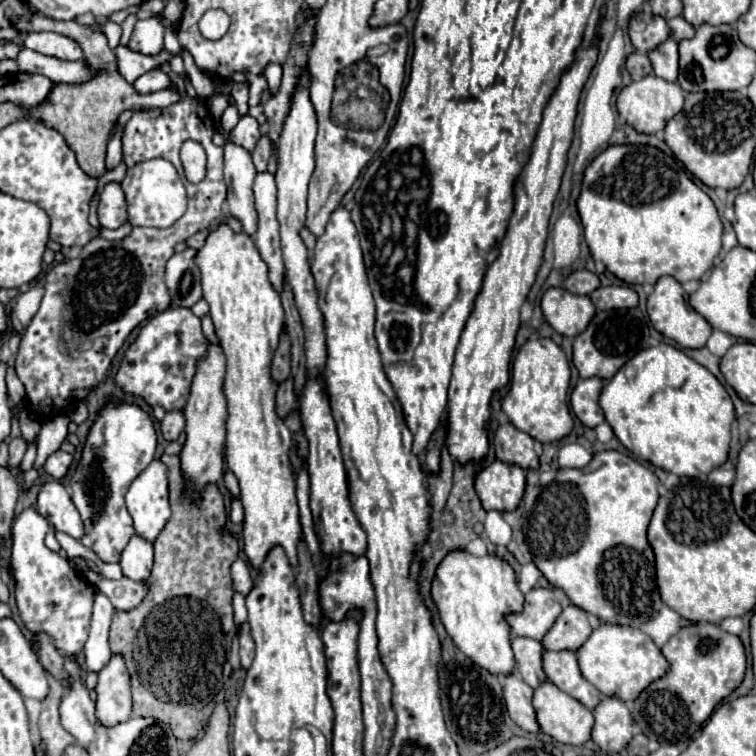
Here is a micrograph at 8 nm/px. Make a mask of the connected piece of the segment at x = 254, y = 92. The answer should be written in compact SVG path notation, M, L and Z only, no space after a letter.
M248 76L250 80L250 100L248 100L248 106L258 106L260 104L260 98L262 98L262 92L268 88L266 84L266 78L264 76Z

